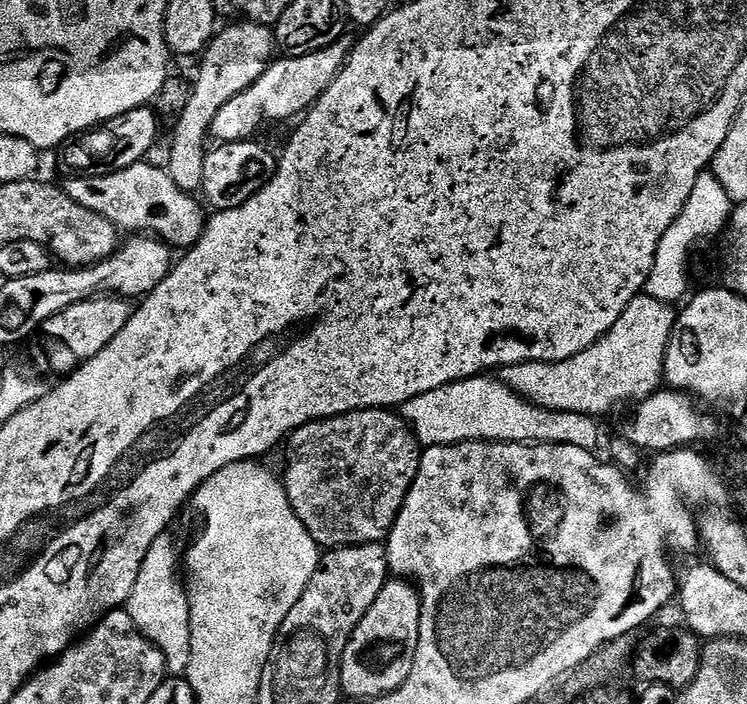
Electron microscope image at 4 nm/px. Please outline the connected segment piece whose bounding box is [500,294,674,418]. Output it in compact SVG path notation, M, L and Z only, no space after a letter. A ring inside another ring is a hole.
M641 294L624 308L612 329L586 350L555 364L514 364L501 371L501 381L517 395L549 412L577 412L579 416L596 418L599 412L608 412L623 400L639 401L642 392L636 388L652 390L662 380L664 353L674 331L674 316L668 309L667 303ZM624 380L632 388L620 388Z

